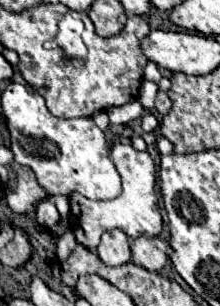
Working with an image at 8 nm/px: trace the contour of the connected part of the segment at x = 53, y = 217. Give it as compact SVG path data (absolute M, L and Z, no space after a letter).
M45 200L37 206L37 222L45 228L55 228L55 224L59 222L59 212L53 202Z

